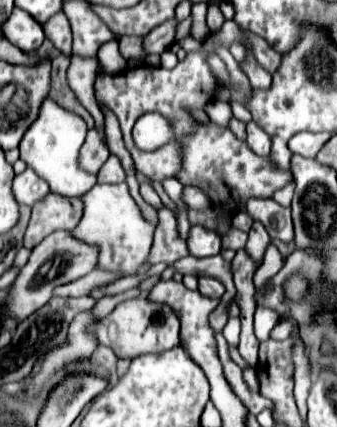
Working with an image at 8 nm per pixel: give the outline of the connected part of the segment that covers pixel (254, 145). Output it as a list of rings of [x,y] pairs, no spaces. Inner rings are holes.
[[[253,121],[247,123],[247,139],[245,141],[257,155],[269,155],[271,139],[257,123],[253,123]]]

